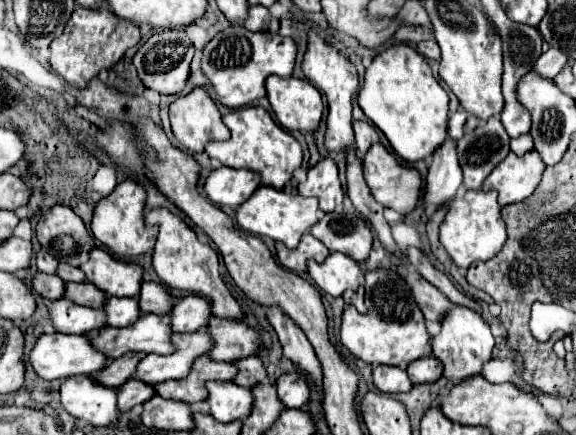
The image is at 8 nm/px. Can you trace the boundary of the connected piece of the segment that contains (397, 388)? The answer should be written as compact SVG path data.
M376 366L374 368L374 384L384 394L408 392L412 388L408 374L398 366Z

